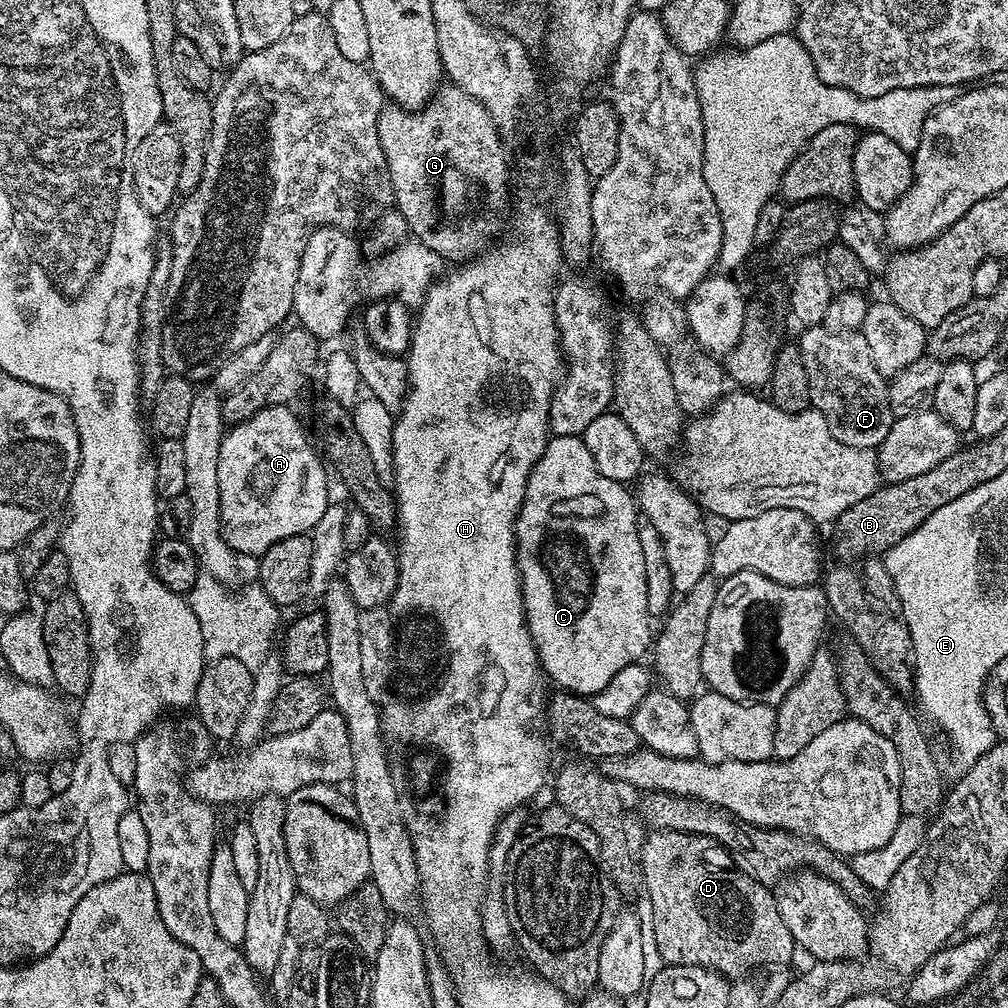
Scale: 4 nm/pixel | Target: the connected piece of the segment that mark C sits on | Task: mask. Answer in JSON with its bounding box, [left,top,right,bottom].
[516,436,654,698]

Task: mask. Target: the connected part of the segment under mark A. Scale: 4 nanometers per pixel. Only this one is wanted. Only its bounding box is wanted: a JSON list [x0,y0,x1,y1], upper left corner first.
[218,404,329,558]

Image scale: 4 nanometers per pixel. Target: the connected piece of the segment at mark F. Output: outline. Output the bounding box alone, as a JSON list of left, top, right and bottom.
[797,325,894,449]

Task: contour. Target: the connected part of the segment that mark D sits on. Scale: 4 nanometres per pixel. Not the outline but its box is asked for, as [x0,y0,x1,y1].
[638,828,798,978]

